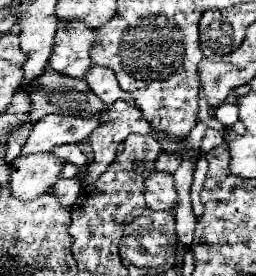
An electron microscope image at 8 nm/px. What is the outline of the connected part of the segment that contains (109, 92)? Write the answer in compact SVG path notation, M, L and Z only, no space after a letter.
M94 64L92 70L88 70L86 80L88 80L90 88L104 100L106 106L112 106L112 102L116 102L116 100L126 100L126 102L132 102L132 106L138 106L138 104L134 102L132 94L130 94L130 92L124 92L124 90L118 86L116 76L114 76L108 68Z

